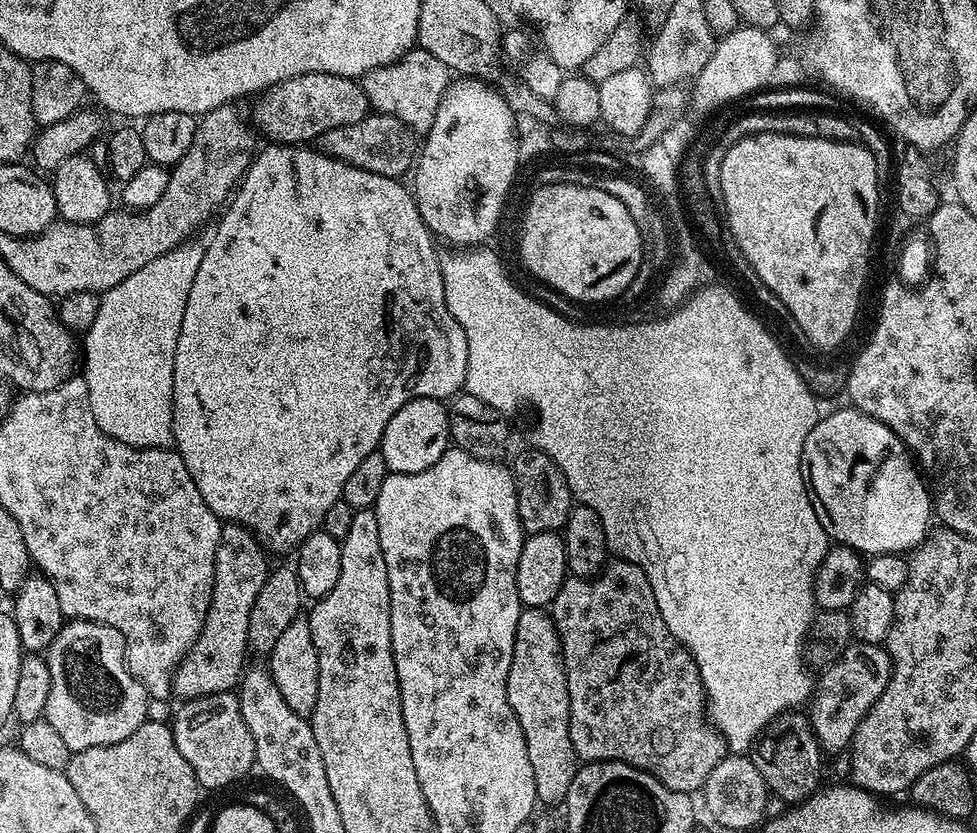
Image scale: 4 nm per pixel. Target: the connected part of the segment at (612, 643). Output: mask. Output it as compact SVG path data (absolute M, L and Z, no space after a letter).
M617 559L615 562L609 563L607 567L601 571L600 575L595 578L568 578L565 579L564 585L558 590L556 597L552 599L550 605L550 615L554 623L556 623L556 632L560 635L560 655L564 657L564 673L568 679L568 693L570 694L570 742L574 746L577 757L584 762L599 762L602 760L621 760L624 764L633 764L635 768L640 768L644 772L650 772L652 775L657 776L660 781L666 786L670 786L670 790L675 792L686 792L689 794L696 794L703 789L707 779L710 778L711 771L725 756L729 755L728 742L724 739L722 733L716 729L715 724L712 723L707 711L706 711L706 693L704 690L704 683L700 677L700 667L696 665L696 658L684 647L683 644L678 643L674 638L674 634L670 634L670 630L666 626L666 622L662 622L662 614L658 610L658 602L654 598L654 590L650 586L650 582L646 578L646 574L636 564L630 563L628 560Z

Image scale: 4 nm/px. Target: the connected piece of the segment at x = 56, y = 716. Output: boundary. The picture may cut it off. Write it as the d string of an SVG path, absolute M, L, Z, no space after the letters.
M72 620L65 623L47 648L46 659L50 670L50 694L46 698L43 719L58 730L69 753L122 742L122 738L130 738L130 734L149 719L150 697L128 672L128 665L124 662L124 639L118 630L105 624L95 624L92 620Z

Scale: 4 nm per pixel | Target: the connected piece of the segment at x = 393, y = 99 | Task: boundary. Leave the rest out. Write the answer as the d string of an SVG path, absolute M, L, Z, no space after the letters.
M413 50L403 59L385 68L376 68L362 77L362 87L369 105L381 116L393 116L411 128L413 133L427 134L434 126L434 114L450 83L450 69L434 54Z

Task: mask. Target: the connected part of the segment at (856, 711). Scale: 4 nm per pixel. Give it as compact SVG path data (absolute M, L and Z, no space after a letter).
M879 644L848 645L844 655L835 664L829 664L819 673L810 697L812 712L810 719L816 731L816 741L825 753L840 752L852 743L852 736L860 719L870 710L870 706L886 690L888 678L892 674L892 660L888 657L887 647Z

